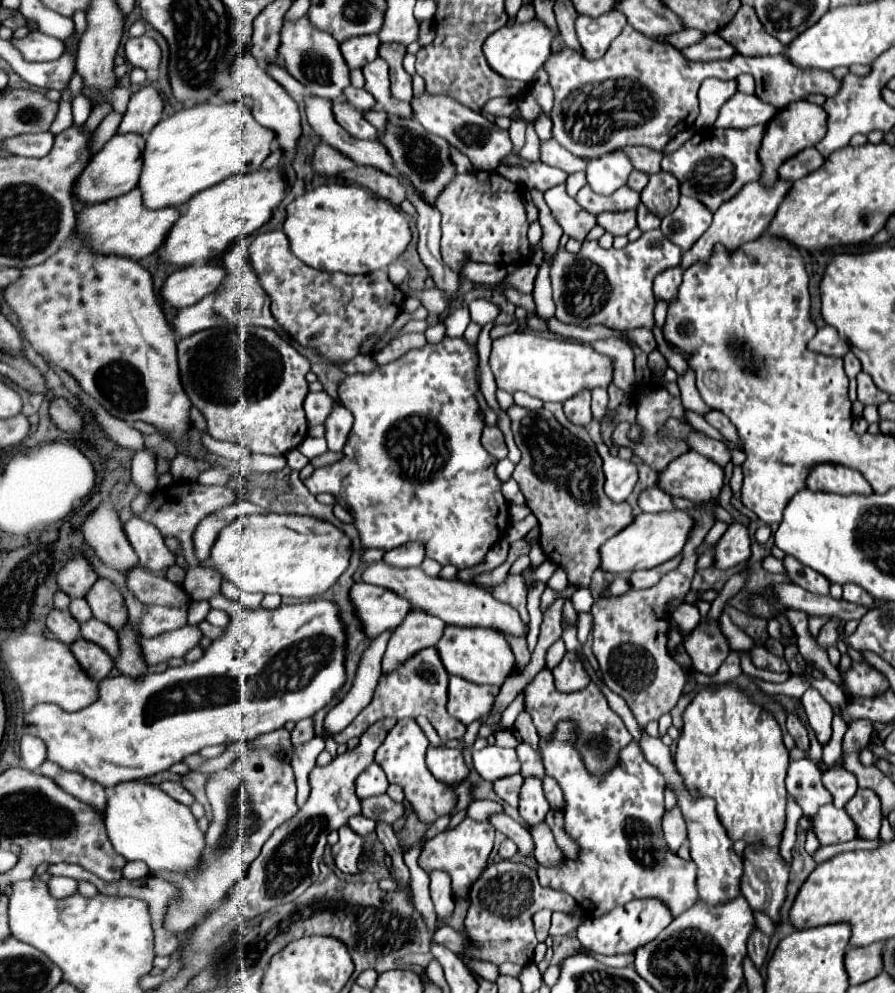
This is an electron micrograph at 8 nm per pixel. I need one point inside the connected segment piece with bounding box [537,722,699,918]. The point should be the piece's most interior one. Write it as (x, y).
(617, 823)

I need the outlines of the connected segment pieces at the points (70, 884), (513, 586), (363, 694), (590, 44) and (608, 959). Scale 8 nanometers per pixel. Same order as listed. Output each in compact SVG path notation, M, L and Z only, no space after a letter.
M51 878L49 880L49 892L55 898L67 898L73 892L77 892L77 882L73 878Z
M517 574L517 576L509 576L505 580L505 584L497 586L493 592L491 592L495 598L503 598L505 604L513 606L523 620L529 620L529 614L527 614L527 608L525 608L525 602L527 602L527 590L525 590L525 582L523 578Z
M389 630L383 632L363 652L363 656L359 660L359 668L357 668L353 684L351 684L351 690L325 716L325 722L323 722L325 732L341 732L369 704L373 690L375 690L375 684L377 684L377 678L379 678L379 672L381 672L379 664L385 654L385 646L387 646L389 636L391 636Z
M609 12L599 18L579 16L575 20L575 30L577 30L577 38L585 50L585 58L589 58L589 60L601 58L607 52L609 44L615 40L615 36L619 36L619 32L623 30L625 24L627 24L627 20L621 12Z
M583 948L579 950L581 954L587 954L587 956L593 956L595 960L599 960L601 964L607 964L607 966L631 966L633 964L633 956L629 954L619 954L619 956L599 956L595 952L583 952Z

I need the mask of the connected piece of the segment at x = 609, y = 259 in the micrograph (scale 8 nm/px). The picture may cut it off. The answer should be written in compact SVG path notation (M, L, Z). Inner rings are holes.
M661 230L643 232L635 242L629 242L623 250L601 248L597 240L585 240L579 254L559 250L551 266L553 302L557 306L557 318L565 324L579 326L607 326L613 330L653 330L653 308L657 304L653 296L653 278L667 268L675 268L681 262L681 248L671 244Z

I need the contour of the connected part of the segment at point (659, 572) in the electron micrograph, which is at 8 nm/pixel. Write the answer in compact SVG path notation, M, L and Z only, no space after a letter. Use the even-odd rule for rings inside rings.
M681 554L675 556L675 560L669 560L667 564L661 564L659 568L651 568L651 570L643 570L643 572L633 572L631 578L629 578L631 586L633 588L651 588L651 586L655 586L661 580L663 574L675 570L679 566L679 562L681 562Z

